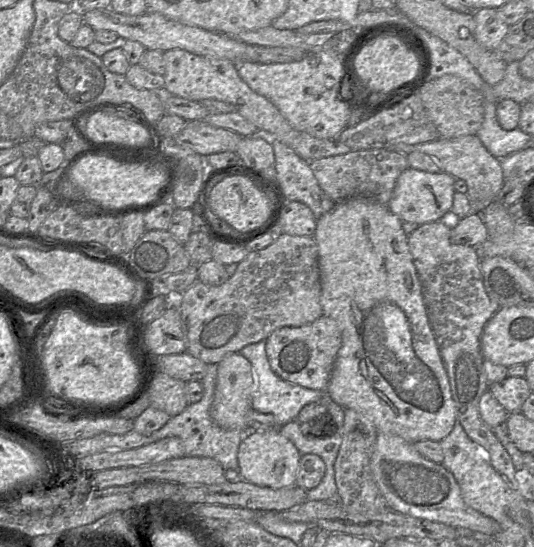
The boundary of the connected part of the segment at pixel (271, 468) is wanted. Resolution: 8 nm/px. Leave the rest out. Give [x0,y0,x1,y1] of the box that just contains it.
[237,429,301,488]

